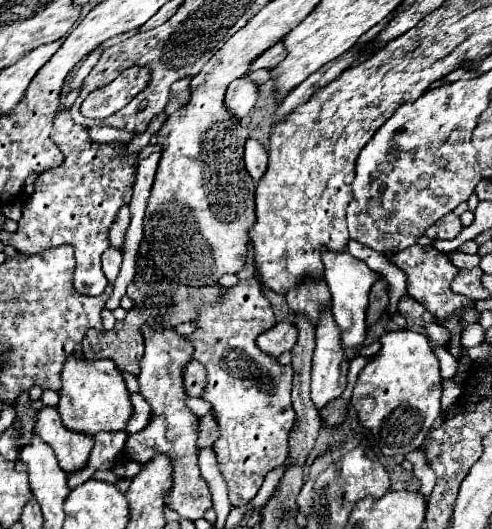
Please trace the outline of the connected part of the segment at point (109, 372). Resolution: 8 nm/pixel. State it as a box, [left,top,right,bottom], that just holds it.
[60,357,132,435]

